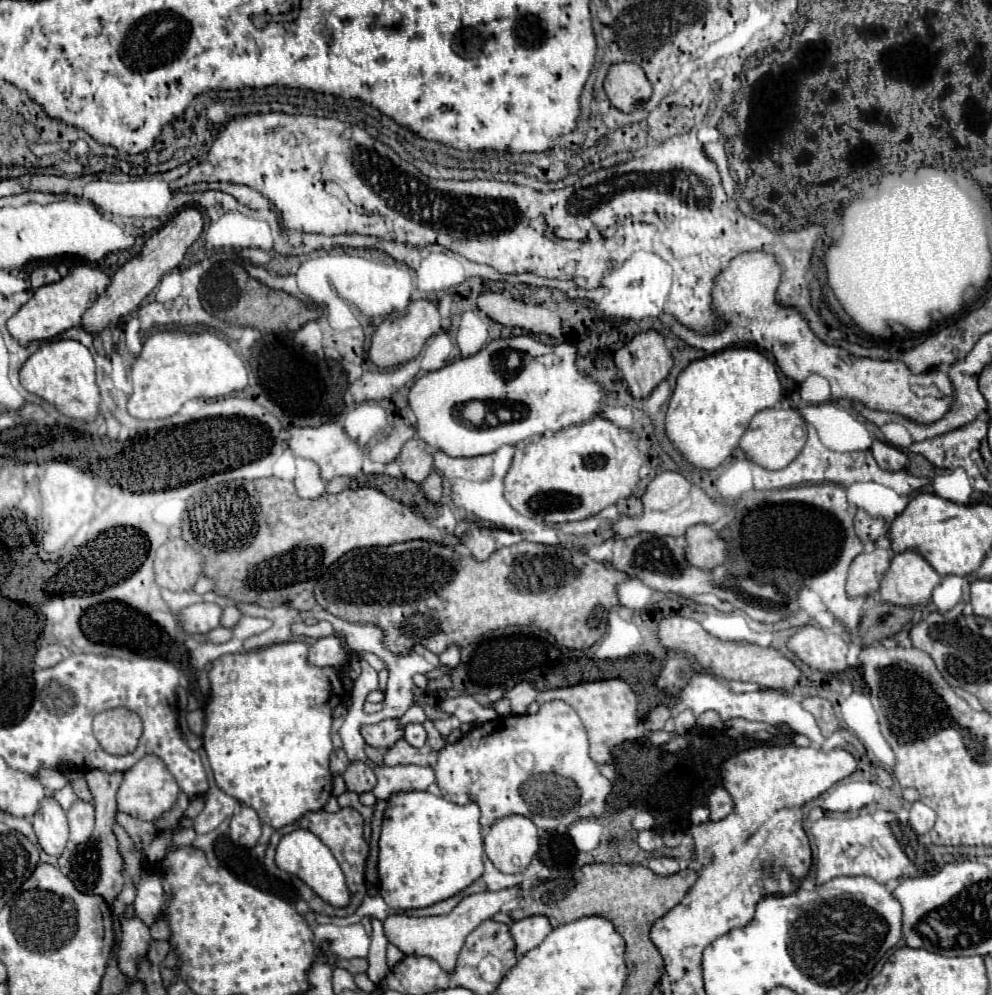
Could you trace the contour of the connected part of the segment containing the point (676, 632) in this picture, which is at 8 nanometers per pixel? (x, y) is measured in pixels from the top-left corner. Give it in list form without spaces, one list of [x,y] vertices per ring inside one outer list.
[[[669,615],[659,621],[657,627],[659,643],[671,651],[683,651],[697,659],[697,663],[711,675],[727,679],[727,681],[753,681],[759,683],[763,689],[791,693],[799,685],[799,669],[785,659],[777,649],[773,647],[757,647],[757,645],[741,645],[733,641],[721,641],[711,637],[697,621]]]

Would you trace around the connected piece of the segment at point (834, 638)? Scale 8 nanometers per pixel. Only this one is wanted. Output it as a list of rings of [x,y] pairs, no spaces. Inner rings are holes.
[[[805,625],[789,641],[787,649],[795,653],[805,665],[821,673],[839,673],[847,667],[845,657],[849,645],[841,635],[821,627]]]

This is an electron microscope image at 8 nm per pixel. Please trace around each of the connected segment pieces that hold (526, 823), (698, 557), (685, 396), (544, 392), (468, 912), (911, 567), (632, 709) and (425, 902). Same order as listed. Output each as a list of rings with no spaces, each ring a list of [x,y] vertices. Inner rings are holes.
[[[523,815],[499,819],[485,837],[485,855],[501,873],[521,873],[531,863],[537,849],[537,827]]]
[[[693,525],[685,533],[687,563],[699,569],[713,569],[725,561],[725,541],[709,525]]]
[[[725,349],[689,363],[677,377],[665,415],[665,435],[697,469],[719,467],[737,447],[757,411],[777,407],[781,383],[775,365],[757,349]]]
[[[521,335],[521,337],[491,341],[487,347],[483,347],[479,353],[467,359],[457,359],[445,365],[443,369],[425,373],[415,381],[415,385],[409,391],[409,405],[417,415],[417,423],[415,423],[417,435],[423,441],[427,441],[433,449],[441,449],[451,457],[475,457],[475,455],[493,453],[501,445],[517,445],[537,435],[559,431],[559,429],[577,425],[585,419],[591,419],[597,415],[597,409],[603,403],[605,391],[577,369],[575,357],[577,357],[577,349],[569,343],[543,345],[539,341],[529,339],[527,335]],[[475,399],[491,403],[489,407],[499,421],[497,423],[483,421],[481,427],[465,421],[461,411],[467,401],[475,401]]]
[[[507,887],[503,891],[483,891],[475,895],[463,897],[455,909],[447,915],[435,915],[435,917],[409,917],[409,915],[389,915],[385,919],[385,935],[387,939],[397,945],[405,955],[425,955],[435,959],[443,971],[451,973],[455,971],[455,963],[459,957],[459,951],[463,947],[465,937],[479,927],[483,921],[491,919],[499,909],[513,901],[521,893],[521,887]]]
[[[905,551],[891,559],[879,597],[901,607],[923,607],[939,581],[941,575],[917,551]]]
[[[621,679],[579,683],[575,687],[541,691],[537,695],[537,703],[547,703],[553,699],[561,699],[561,701],[569,703],[581,717],[587,737],[589,737],[589,755],[595,763],[611,763],[613,747],[617,747],[629,739],[639,739],[645,733],[645,727],[637,717],[637,697],[631,691],[631,687]]]
[[[427,791],[393,795],[379,837],[379,893],[393,909],[419,909],[439,903],[483,873],[483,835],[479,807],[455,805]]]

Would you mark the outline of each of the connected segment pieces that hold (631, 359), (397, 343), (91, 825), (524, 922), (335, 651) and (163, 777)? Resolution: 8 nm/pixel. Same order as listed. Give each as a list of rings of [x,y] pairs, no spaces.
[[[645,331],[635,335],[623,349],[615,351],[615,365],[623,375],[623,381],[627,383],[629,393],[635,399],[645,399],[651,395],[651,391],[669,377],[669,371],[673,367],[673,359],[669,349],[665,347],[665,339],[657,331]]]
[[[419,299],[411,301],[403,313],[391,313],[385,317],[385,321],[375,329],[371,349],[369,349],[369,361],[381,369],[403,365],[419,355],[425,341],[441,331],[441,315],[435,303]]]
[[[77,801],[69,813],[69,841],[75,845],[87,843],[87,839],[91,839],[91,833],[95,829],[95,809],[91,803],[85,801]]]
[[[533,915],[533,917],[527,917],[527,919],[521,919],[521,921],[515,921],[509,931],[511,931],[511,937],[515,939],[515,953],[521,957],[525,955],[527,951],[531,951],[533,947],[537,947],[545,937],[547,933],[551,931],[551,923],[547,917],[541,917],[541,915]]]
[[[323,637],[317,639],[315,645],[311,645],[311,651],[307,655],[307,661],[315,667],[337,667],[343,663],[345,651],[343,651],[343,637]]]
[[[147,755],[141,761],[137,761],[123,775],[123,783],[121,783],[119,791],[117,791],[117,809],[123,811],[123,813],[129,813],[129,815],[133,815],[137,819],[143,819],[143,821],[155,821],[157,817],[167,813],[175,805],[177,795],[179,795],[177,781],[167,771],[163,761],[153,757],[153,755]]]

